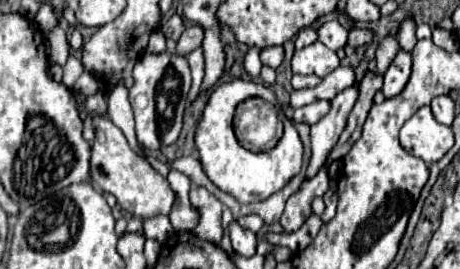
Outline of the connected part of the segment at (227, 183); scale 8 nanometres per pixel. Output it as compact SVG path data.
M235 79L231 83L221 83L219 87L213 89L209 103L205 107L203 119L199 121L199 127L195 133L203 171L221 191L233 195L239 203L263 201L269 195L281 191L301 171L301 161L303 161L301 159L303 157L303 145L299 139L299 133L287 117L283 117L283 125L285 125L283 137L279 139L279 143L271 151L253 153L253 151L239 145L239 141L233 133L233 113L241 101L251 99L251 97L261 97L281 111L281 105L277 103L273 91L267 85L261 85L255 81Z

